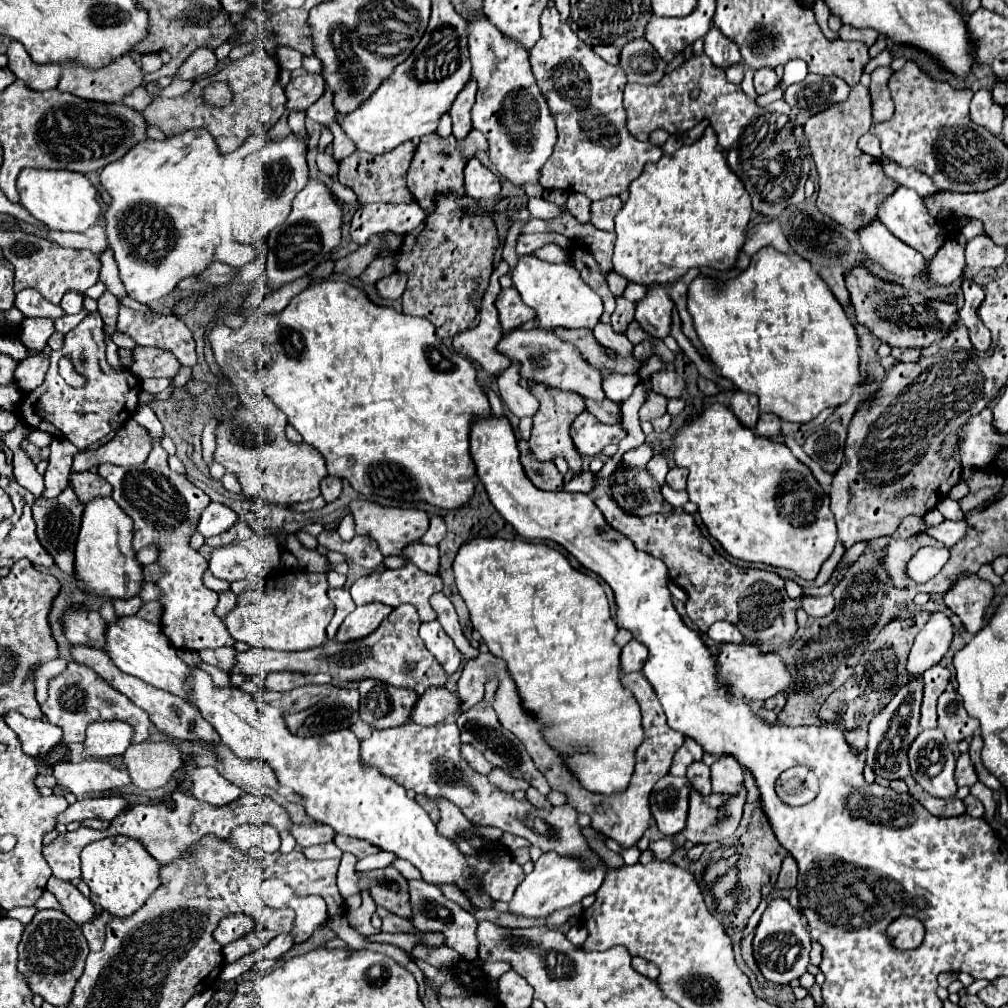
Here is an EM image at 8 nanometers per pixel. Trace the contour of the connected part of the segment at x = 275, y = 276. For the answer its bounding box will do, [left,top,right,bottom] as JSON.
[266,179,344,289]

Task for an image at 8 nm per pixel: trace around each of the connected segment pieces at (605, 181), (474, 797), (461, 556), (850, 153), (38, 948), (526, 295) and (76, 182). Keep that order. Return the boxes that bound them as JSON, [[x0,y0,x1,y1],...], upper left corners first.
[[530,7,662,201],[360,717,598,863],[454,539,644,793],[804,85,900,233],[18,909,88,1007],[512,255,604,331],[16,169,100,231]]

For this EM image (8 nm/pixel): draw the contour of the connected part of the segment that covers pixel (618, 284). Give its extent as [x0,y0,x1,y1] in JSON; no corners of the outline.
[606,273,628,297]

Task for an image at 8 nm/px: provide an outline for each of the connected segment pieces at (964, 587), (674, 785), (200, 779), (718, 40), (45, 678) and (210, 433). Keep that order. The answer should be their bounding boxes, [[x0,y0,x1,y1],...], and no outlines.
[[944,575,994,633],[650,775,692,835],[186,767,244,805],[704,27,740,69],[36,659,68,706],[202,419,218,467]]

